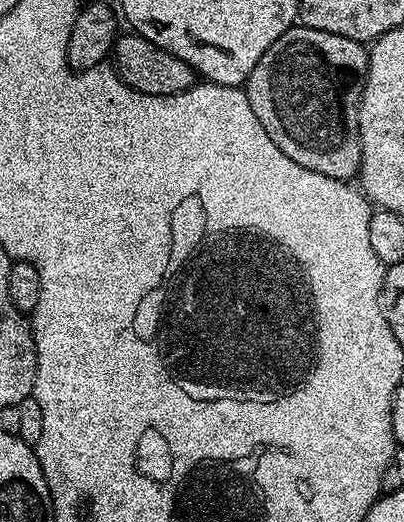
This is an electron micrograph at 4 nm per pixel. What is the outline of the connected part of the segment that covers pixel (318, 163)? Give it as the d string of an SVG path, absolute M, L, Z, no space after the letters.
M299 23L289 31L285 31L285 35L281 35L281 39L277 39L277 43L273 43L269 47L269 51L265 51L265 55L261 55L261 59L257 59L257 67L253 67L245 86L249 107L253 107L253 115L257 115L257 119L260 121L261 127L265 127L269 139L273 139L273 143L277 143L277 147L281 147L281 151L285 151L285 155L289 155L289 159L293 159L293 163L297 163L309 171L329 175L329 179L337 179L338 181L350 182L358 174L361 163L359 104L363 98L363 85L367 82L368 52L368 46L364 42L345 39L345 35L333 35L329 31L317 31L313 27Z

